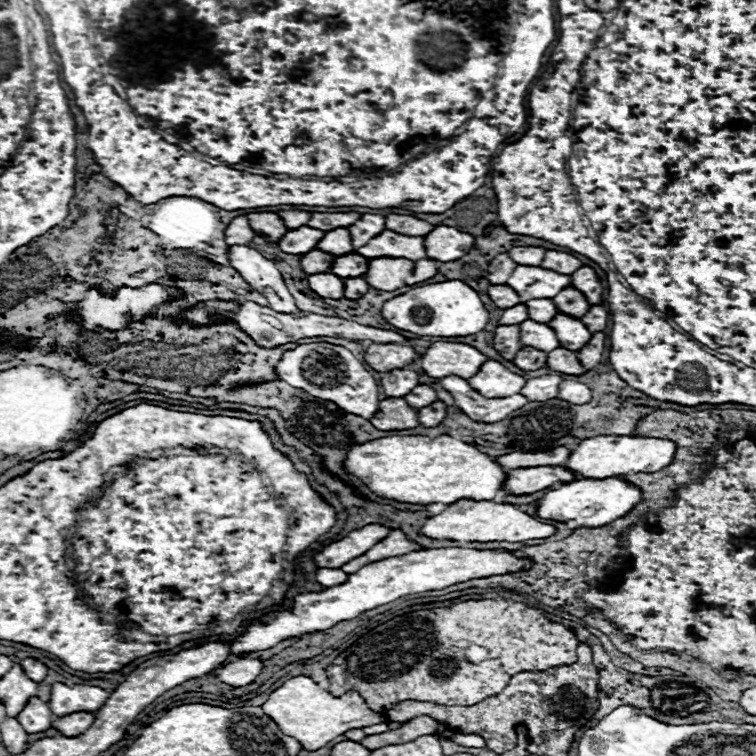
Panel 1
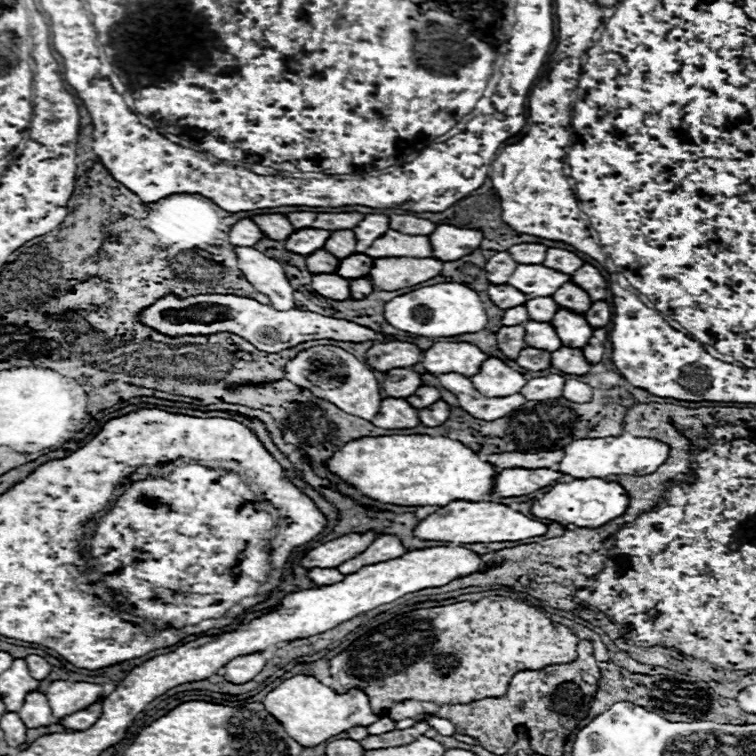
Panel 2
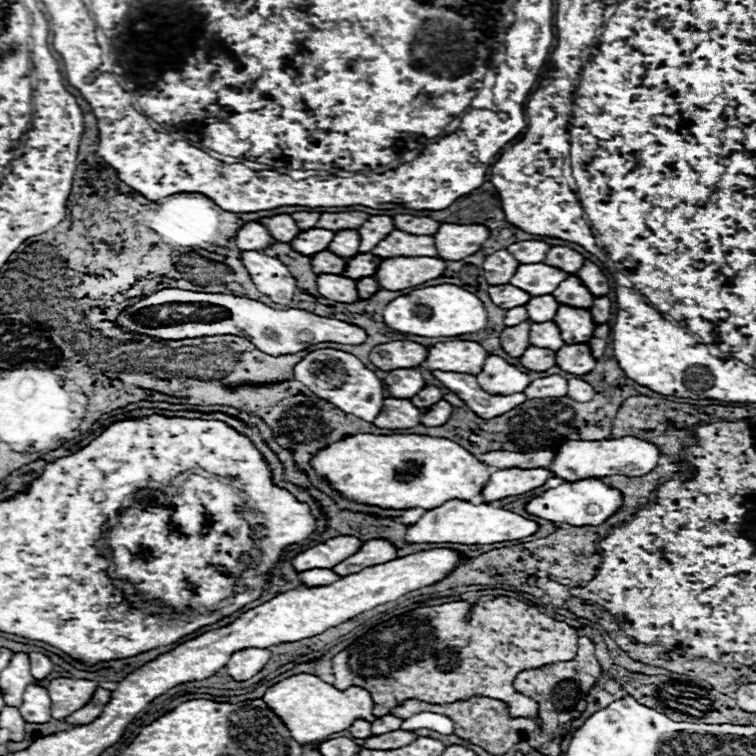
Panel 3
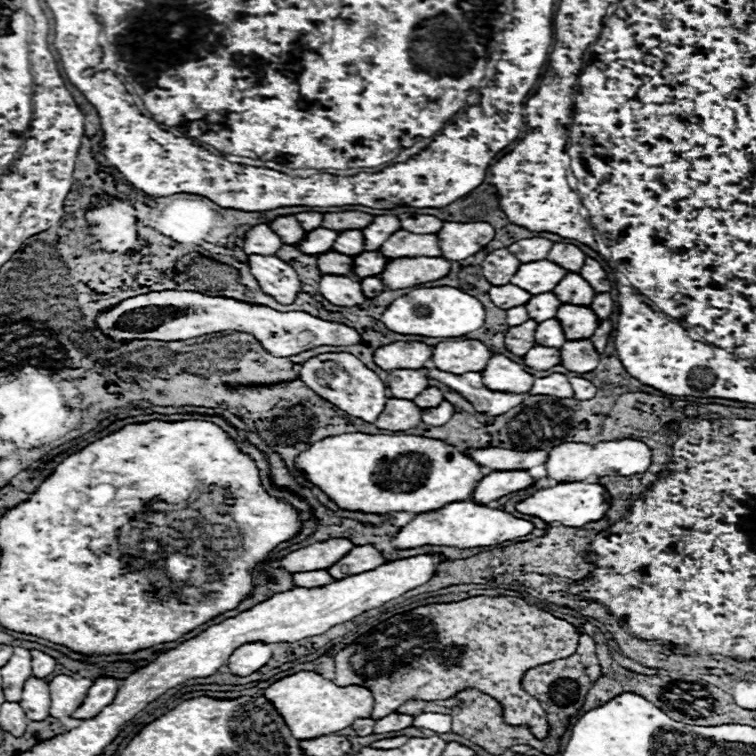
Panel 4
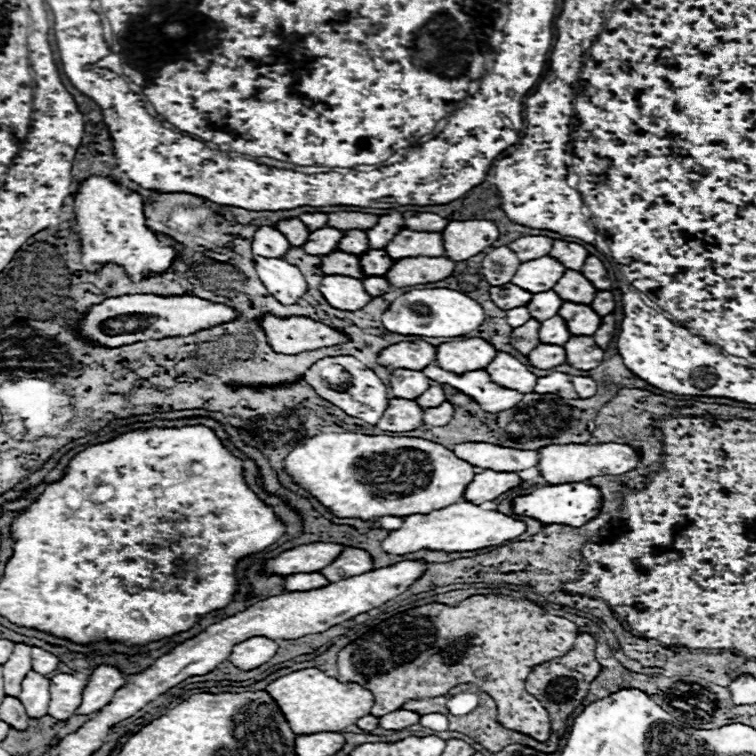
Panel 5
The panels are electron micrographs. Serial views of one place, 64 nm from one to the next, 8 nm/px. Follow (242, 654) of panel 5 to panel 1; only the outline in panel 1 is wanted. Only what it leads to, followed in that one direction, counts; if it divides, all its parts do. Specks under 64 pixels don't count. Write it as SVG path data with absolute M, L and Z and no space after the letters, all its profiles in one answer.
M238 658L230 664L226 664L220 672L218 678L230 686L246 686L256 680L256 676L262 672L264 664L258 658Z

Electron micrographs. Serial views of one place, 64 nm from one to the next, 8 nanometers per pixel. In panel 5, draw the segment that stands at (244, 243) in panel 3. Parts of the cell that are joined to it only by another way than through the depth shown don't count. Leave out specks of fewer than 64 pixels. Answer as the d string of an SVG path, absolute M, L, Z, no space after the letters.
M258 228L252 242L252 252L266 258L284 258L290 248L292 244L276 228Z

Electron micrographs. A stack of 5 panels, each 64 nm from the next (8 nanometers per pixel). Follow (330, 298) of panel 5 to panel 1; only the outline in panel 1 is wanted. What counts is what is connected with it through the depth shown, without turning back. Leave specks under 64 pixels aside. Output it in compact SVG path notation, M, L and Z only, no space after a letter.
M310 274L308 282L310 288L322 298L344 298L344 280L336 274Z

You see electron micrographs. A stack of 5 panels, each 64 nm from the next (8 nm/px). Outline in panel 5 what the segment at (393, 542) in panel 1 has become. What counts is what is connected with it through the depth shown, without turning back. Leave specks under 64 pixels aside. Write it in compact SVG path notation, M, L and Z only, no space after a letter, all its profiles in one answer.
M344 548L334 562L330 562L326 568L322 568L320 572L330 580L330 582L338 582L338 580L346 580L364 572L372 570L372 556L366 550L360 548Z

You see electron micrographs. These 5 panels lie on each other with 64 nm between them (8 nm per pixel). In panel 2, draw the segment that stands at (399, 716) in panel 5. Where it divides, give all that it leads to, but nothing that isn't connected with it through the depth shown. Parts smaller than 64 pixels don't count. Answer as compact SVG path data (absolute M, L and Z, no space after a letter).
M382 716L378 722L374 722L372 726L368 726L368 733L370 735L378 735L386 732L390 732L390 728L396 728L396 722L388 716Z

